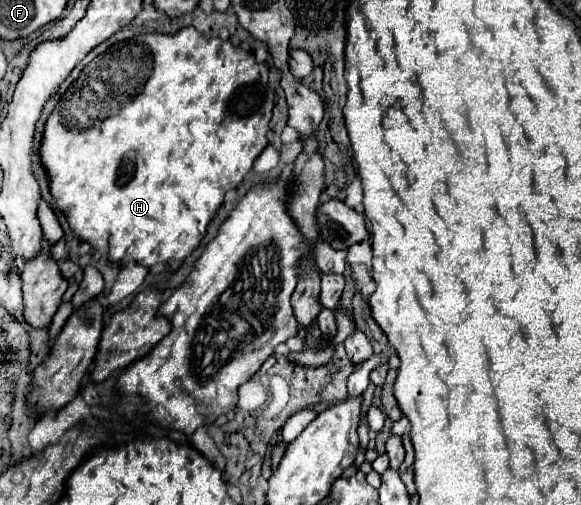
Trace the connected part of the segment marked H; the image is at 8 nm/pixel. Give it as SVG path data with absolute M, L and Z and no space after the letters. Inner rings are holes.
M184 27L176 35L160 35L160 33L146 33L132 37L128 41L120 41L112 45L106 53L98 55L94 61L90 61L74 81L74 85L68 87L68 91L60 97L58 105L50 113L44 125L42 143L38 149L40 165L48 177L50 195L56 203L56 207L66 215L72 233L82 241L114 263L128 263L134 261L144 267L152 267L156 263L166 263L170 271L176 271L180 263L192 253L192 249L200 243L200 239L206 233L206 225L222 205L222 197L226 191L238 187L238 183L244 179L244 175L252 169L254 159L262 153L266 147L266 133L268 123L272 119L274 109L274 93L268 87L268 65L256 63L252 53L246 53L238 47L234 47L230 41L222 41L218 37L206 39L198 35L194 27ZM128 153L134 155L134 159L128 157Z

